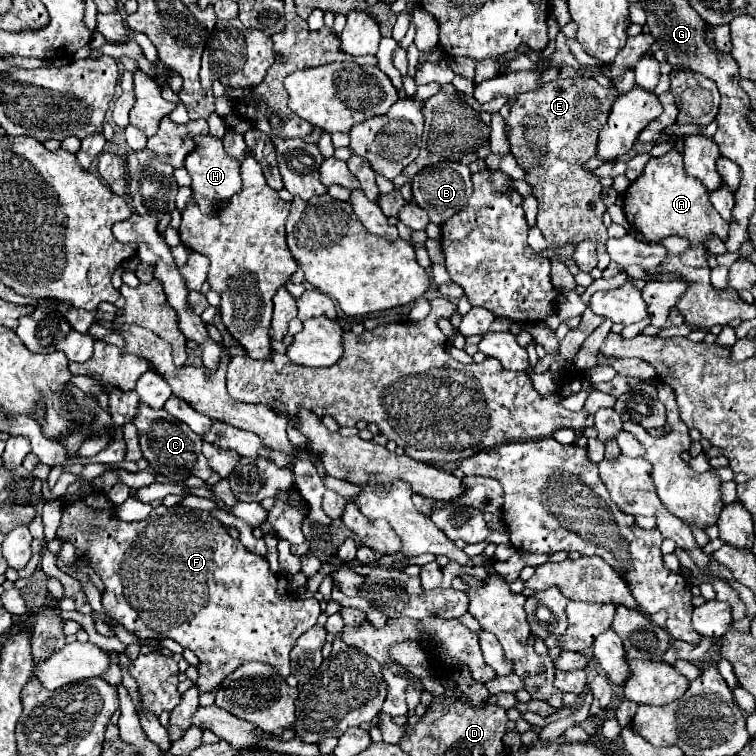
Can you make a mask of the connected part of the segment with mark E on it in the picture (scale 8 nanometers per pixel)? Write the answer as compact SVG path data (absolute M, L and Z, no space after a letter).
M594 78L562 80L546 84L534 92L520 94L512 102L512 112L506 120L512 154L528 172L526 182L538 198L538 228L542 230L542 236L550 242L550 246L564 246L566 242L592 238L597 245L597 267L601 271L610 264L605 247L607 228L602 224L606 206L600 198L600 178L586 170L584 164L596 156L598 134L608 120L616 96L616 90L602 88Z

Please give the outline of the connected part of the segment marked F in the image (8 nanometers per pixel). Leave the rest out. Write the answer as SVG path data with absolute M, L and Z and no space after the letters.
M96 494L96 496L88 496L88 498L80 498L80 500L74 500L70 502L68 506L64 506L62 510L62 524L58 526L58 532L56 532L56 538L60 542L70 542L74 548L76 548L76 554L80 560L88 562L90 568L102 578L106 590L104 590L104 608L106 612L118 620L128 632L132 632L134 636L138 636L140 640L150 640L150 638L172 638L176 640L180 646L184 648L190 648L200 664L198 664L198 680L196 680L196 688L198 692L212 692L216 690L222 680L226 676L230 676L238 666L242 666L244 662L264 662L264 664L270 664L278 670L280 676L288 678L290 676L290 650L294 648L298 636L302 636L302 632L310 630L318 616L322 614L320 610L320 604L316 598L296 598L296 596L278 596L276 594L276 588L278 588L278 574L274 574L268 566L268 560L262 558L262 556L256 556L252 552L248 552L240 540L234 540L228 530L216 520L212 518L208 512L202 512L202 510L192 510L192 508L184 508L184 506L170 506L170 508L154 508L152 514L146 518L146 520L140 520L140 522L122 522L116 518L116 504L106 496L106 494Z

